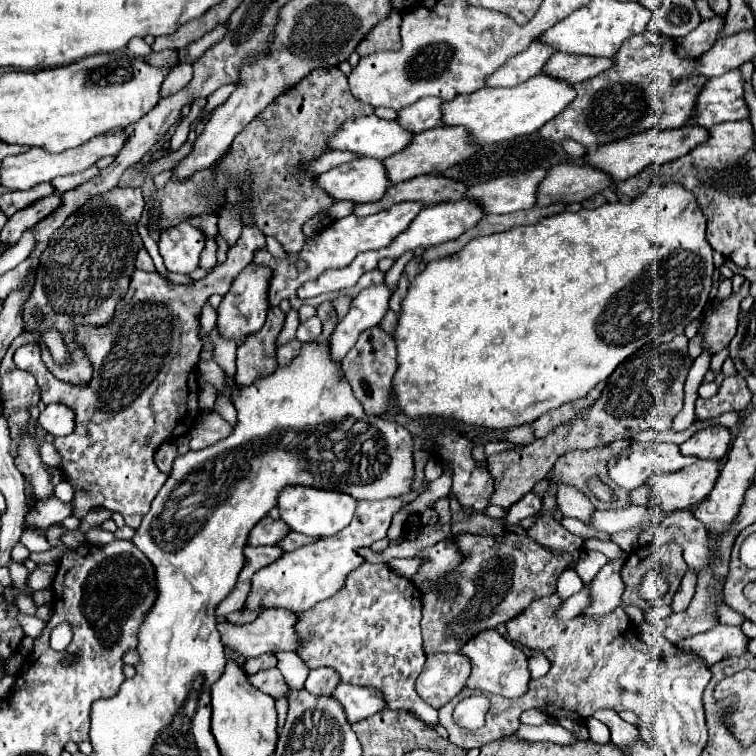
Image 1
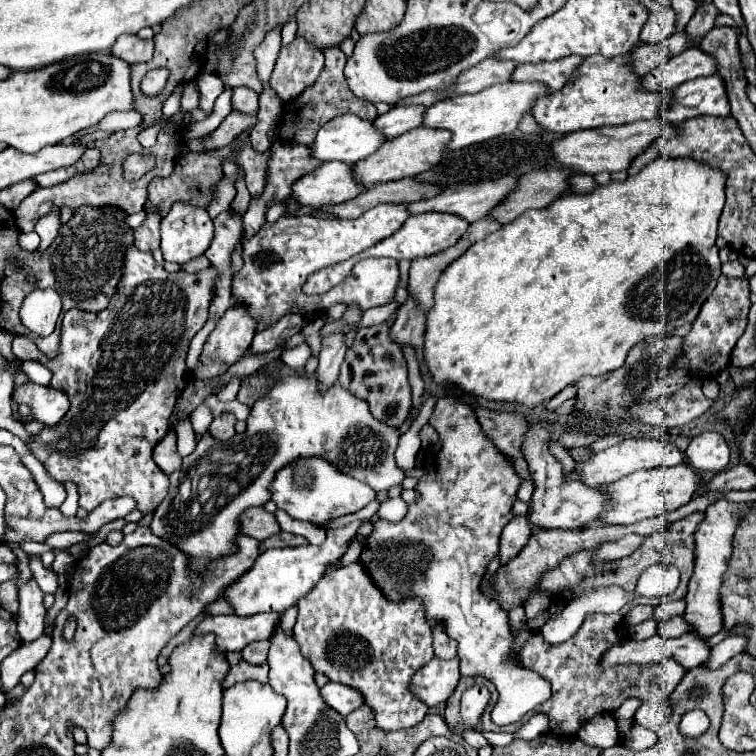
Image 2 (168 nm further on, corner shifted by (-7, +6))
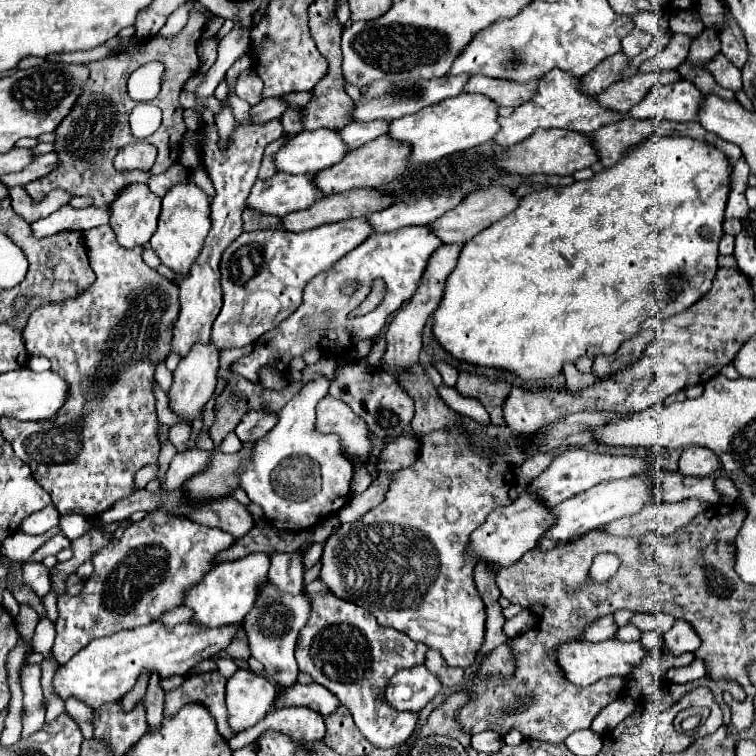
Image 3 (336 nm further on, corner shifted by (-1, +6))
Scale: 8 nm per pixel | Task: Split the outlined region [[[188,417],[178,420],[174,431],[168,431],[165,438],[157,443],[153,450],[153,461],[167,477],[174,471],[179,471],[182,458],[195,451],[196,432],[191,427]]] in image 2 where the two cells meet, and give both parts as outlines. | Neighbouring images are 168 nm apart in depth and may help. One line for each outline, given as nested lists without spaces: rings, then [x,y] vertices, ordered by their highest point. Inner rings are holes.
[[[188,417],[178,420],[174,430],[177,438],[177,453],[181,459],[189,456],[189,454],[195,451],[198,441],[195,439],[196,432],[191,427],[192,424],[189,420]]]
[[[169,430],[153,450],[153,461],[167,477],[174,471],[179,471],[182,465],[182,459],[177,453],[176,441],[175,431]]]

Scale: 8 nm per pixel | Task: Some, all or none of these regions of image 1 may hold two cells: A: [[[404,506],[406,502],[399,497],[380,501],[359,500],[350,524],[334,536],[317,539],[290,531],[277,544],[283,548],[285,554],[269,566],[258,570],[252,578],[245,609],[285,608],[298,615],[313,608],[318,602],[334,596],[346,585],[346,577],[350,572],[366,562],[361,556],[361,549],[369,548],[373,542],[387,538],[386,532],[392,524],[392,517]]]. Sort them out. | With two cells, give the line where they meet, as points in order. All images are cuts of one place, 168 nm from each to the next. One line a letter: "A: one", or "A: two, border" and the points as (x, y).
A: two, border (317, 539), (312, 543), (301, 545), (285, 552)

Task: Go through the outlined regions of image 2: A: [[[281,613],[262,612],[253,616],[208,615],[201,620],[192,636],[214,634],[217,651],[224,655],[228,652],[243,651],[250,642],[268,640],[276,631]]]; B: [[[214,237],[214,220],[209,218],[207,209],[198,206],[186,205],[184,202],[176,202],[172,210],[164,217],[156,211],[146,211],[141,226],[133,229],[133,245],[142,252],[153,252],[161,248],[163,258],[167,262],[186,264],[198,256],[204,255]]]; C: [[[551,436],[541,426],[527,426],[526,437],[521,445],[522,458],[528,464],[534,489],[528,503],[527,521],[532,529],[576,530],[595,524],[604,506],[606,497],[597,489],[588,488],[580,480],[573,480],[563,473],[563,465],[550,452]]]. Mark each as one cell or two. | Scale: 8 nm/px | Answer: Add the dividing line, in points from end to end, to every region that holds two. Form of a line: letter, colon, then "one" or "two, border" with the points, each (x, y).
A: one
B: two, border (162, 217), (159, 223), (160, 246)
C: one

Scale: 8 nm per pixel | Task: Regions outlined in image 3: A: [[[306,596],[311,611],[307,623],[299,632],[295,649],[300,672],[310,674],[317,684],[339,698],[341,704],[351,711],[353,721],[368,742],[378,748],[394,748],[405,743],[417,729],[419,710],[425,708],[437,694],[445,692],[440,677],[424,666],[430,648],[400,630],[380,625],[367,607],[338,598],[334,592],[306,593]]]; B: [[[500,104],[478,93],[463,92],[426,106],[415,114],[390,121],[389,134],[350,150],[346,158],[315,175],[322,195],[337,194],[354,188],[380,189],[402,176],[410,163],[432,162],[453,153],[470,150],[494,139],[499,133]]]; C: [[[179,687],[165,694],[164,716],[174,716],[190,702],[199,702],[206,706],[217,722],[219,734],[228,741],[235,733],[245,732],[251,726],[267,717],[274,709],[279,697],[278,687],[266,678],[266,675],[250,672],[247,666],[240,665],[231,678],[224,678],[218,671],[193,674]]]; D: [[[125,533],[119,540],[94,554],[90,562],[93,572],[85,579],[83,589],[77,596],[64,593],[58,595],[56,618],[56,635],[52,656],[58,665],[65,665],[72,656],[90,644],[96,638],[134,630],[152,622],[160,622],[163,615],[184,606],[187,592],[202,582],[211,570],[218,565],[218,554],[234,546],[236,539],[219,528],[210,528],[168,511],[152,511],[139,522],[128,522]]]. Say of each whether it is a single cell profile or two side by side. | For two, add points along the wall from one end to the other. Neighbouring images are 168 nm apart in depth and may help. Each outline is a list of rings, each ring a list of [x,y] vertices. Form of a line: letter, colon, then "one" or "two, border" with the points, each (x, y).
A: two, border (423, 665), (400, 669), (384, 689), (385, 700), (396, 709), (417, 712)
B: two, border (388, 135), (396, 140), (405, 141), (410, 146), (410, 153), (408, 155), (410, 162)
C: two, border (228, 678), (225, 685), (227, 725), (234, 733)
D: one

